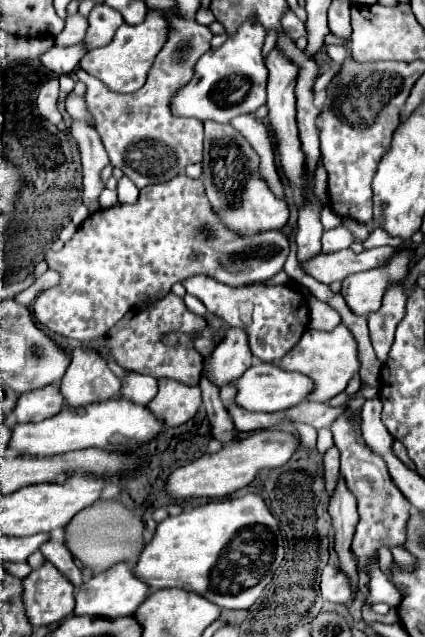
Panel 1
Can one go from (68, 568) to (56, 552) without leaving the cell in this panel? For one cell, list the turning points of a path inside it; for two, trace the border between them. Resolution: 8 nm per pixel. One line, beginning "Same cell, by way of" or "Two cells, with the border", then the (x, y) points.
Same cell, by way of (59, 562)

